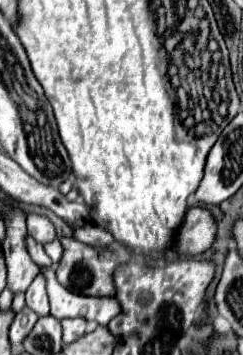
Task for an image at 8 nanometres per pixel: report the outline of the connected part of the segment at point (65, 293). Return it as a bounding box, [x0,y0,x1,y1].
[41,269,121,325]

